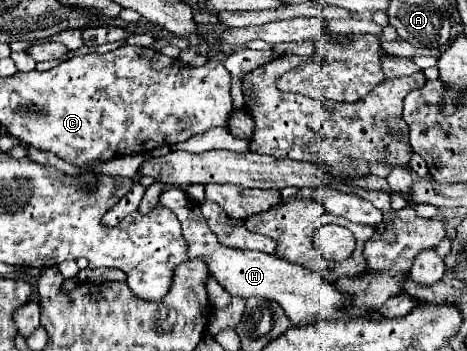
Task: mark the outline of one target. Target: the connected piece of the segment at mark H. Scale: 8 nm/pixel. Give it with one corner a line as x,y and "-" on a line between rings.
165,189
161,193
161,205
167,207
177,215
181,221
181,233
187,241
187,257
195,259
201,257
207,265
209,275
225,289
231,297
263,297
269,301
277,301
285,315
291,319
293,325
311,325
311,319
341,319
343,317
343,295
335,291
331,283
325,283
319,279
317,273
303,269
301,265
287,263
283,259
277,259
275,255
257,253
257,251
241,251
225,247
217,241
217,235
207,227
205,217
199,211
197,201
189,201
181,189

